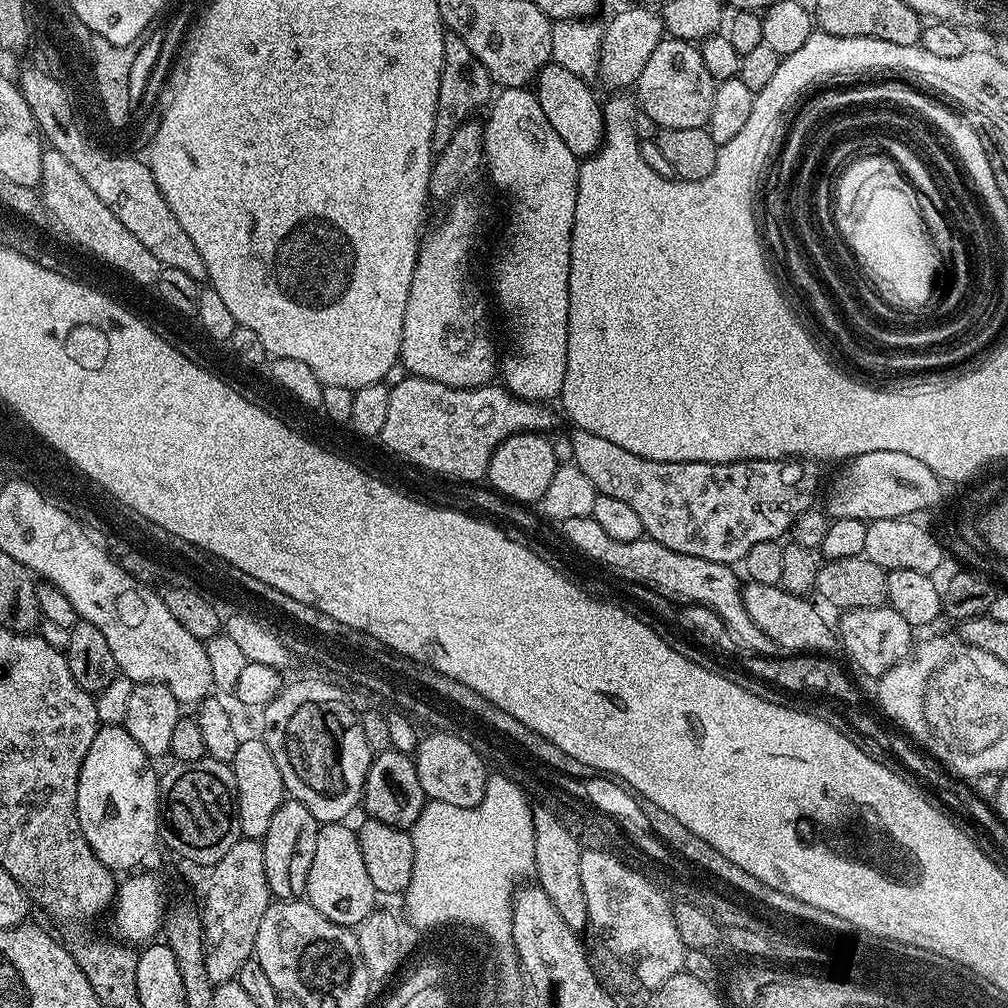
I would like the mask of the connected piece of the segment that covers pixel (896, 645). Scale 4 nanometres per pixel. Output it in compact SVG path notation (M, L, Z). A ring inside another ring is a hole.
M887 606L882 608L849 608L841 611L840 628L838 624L838 644L848 655L847 663L853 669L861 668L871 678L886 674L898 662L907 660L913 647L914 629L898 614L898 610Z

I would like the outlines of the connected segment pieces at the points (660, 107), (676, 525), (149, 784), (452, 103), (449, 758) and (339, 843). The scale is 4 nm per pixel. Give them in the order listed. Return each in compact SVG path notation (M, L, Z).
M665 38L654 49L654 54L650 54L646 67L643 68L642 74L636 79L634 92L638 97L639 111L648 114L659 129L690 130L691 128L703 128L707 125L710 110L714 106L717 83L710 74L710 70L706 70L706 62L702 62L700 49L693 41Z
M576 428L571 433L573 440L573 458L577 468L594 482L597 493L601 496L618 498L622 502L627 502L642 518L642 526L647 539L656 540L662 546L674 550L678 554L694 554L694 558L706 558L706 562L722 562L729 566L736 566L743 561L751 548L758 546L758 542L779 541L780 535L787 533L792 527L792 523L798 518L798 514L805 512L807 508L813 507L817 502L816 491L820 488L820 472L815 463L811 460L789 458L787 460L743 460L742 462L726 462L725 464L715 464L714 462L654 462L650 458L642 458L638 454L630 454L630 450L622 450L622 446L609 442L607 438L598 438L598 434L590 434L586 430Z
M105 724L99 728L94 734L94 742L90 742L90 750L86 750L78 778L76 813L82 834L86 842L90 842L90 850L94 850L98 862L102 862L102 866L106 866L113 874L128 874L139 869L143 865L140 863L151 854L156 840L158 844L162 832L160 781L152 764L153 757L145 754L142 746L138 746L138 742L134 742L134 738L130 738L128 731L119 724Z
M445 31L444 61L442 62L442 78L438 86L438 102L436 103L436 121L432 135L433 149L442 150L450 142L454 130L465 123L480 107L487 105L494 96L494 85L486 66L474 58L474 53L466 47L466 42L458 38L458 34Z
M432 730L427 734L429 736L421 735L419 737L414 753L415 759L418 761L418 782L422 782L422 790L427 799L450 802L450 806L466 806L467 808L473 808L478 802L482 802L482 794L486 792L490 775L485 760L475 752L470 743L464 742L453 731Z
M344 822L321 824L306 889L308 903L326 914L330 922L338 922L343 928L352 928L363 922L378 904L378 893L374 882L370 882L366 862L362 862L362 850L358 846L356 832L348 829L348 826Z

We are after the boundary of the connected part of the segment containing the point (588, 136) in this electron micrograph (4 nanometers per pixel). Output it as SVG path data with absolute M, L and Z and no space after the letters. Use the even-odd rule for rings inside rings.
M549 62L534 81L534 91L538 106L542 106L542 114L546 114L546 119L550 121L550 126L554 126L558 138L562 138L562 142L566 142L566 146L570 146L578 158L593 156L604 140L604 110L588 84L585 77L571 73L564 66L553 62Z

